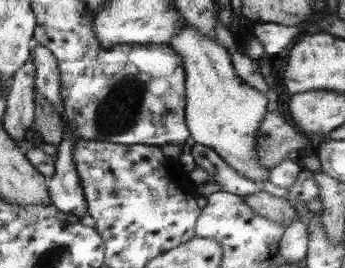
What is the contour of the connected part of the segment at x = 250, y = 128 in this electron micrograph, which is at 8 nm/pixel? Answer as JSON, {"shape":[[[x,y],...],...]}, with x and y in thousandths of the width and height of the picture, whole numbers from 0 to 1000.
{"shape":[[[525,75],[525,112],[519,112],[516,127],[507,127],[487,172],[528,209],[528,246],[533,246],[539,265],[536,451],[557,515],[574,537],[606,545],[690,649],[762,698],[762,672],[780,672],[780,627],[757,616],[751,601],[739,500],[745,500],[751,463],[768,444],[768,425],[777,414],[774,388],[780,377],[771,354],[701,302],[696,284],[678,265],[661,187],[632,164],[626,138],[583,127],[536,75]]]}

